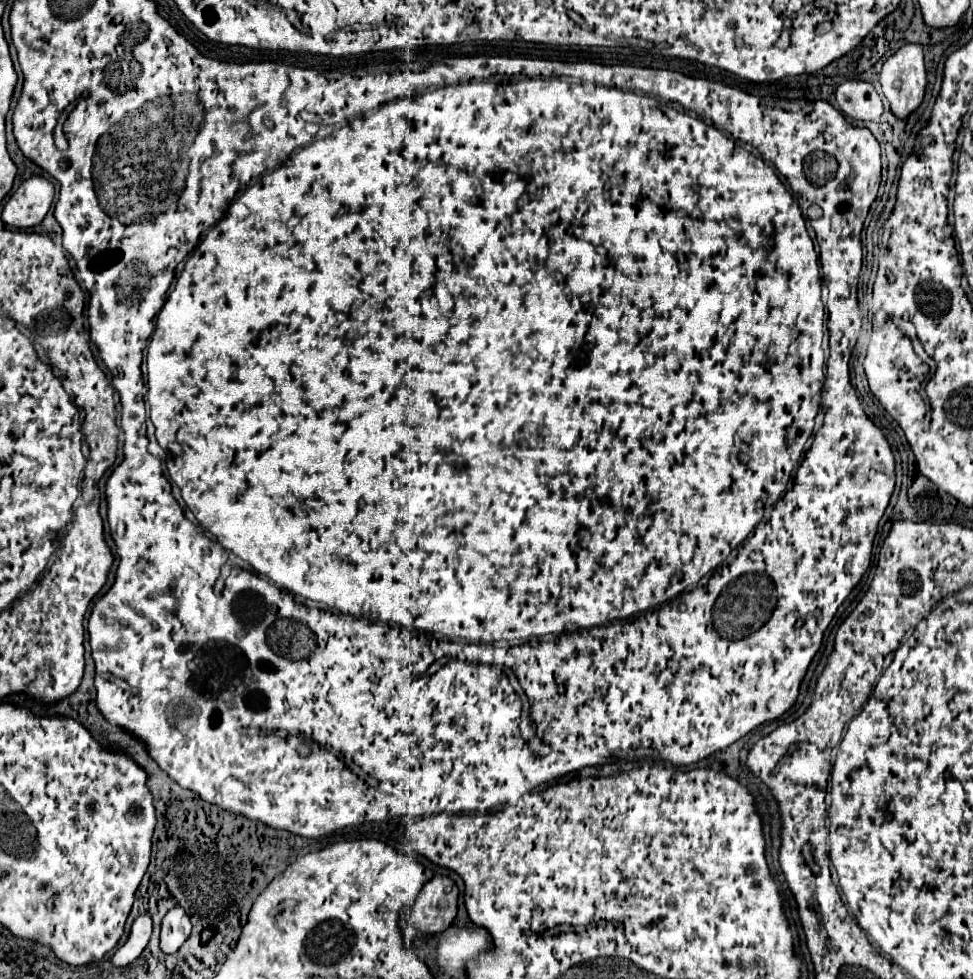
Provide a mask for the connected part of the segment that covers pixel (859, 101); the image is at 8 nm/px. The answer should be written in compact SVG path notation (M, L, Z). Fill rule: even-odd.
M849 79L841 83L835 91L839 109L857 121L877 121L883 113L883 103L879 93L869 81Z

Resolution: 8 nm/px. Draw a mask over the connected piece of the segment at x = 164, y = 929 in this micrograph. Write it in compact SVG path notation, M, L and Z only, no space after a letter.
M173 907L161 925L161 951L175 953L191 933L191 923L187 913L181 907Z

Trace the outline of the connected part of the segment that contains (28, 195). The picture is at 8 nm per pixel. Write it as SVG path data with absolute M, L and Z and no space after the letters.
M45 177L25 179L3 207L3 221L17 229L39 225L53 205L53 183Z

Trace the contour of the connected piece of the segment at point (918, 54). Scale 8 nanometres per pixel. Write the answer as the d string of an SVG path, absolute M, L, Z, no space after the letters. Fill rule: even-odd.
M919 43L903 45L881 67L883 95L899 119L905 119L919 107L925 95L925 85L927 71L923 61L923 47Z

